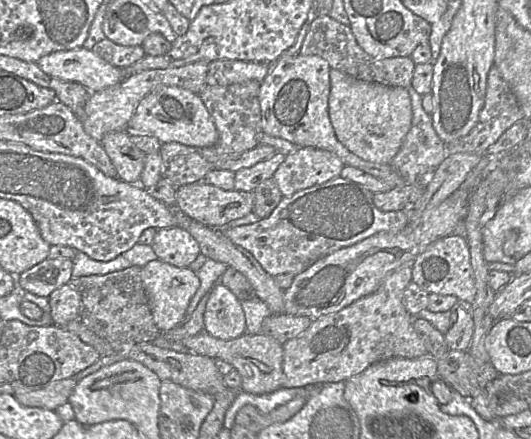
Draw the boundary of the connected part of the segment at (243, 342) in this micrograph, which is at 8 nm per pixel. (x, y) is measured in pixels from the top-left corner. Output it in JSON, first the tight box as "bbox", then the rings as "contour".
{"bbox":[181,332,283,394],"contour":[[[207,332],[184,338],[181,343],[195,353],[213,360],[221,359],[233,366],[241,376],[241,390],[249,394],[272,393],[283,387],[283,345],[264,334],[244,334],[236,339],[222,340]]]}

